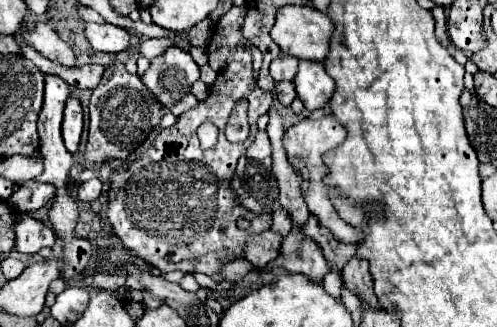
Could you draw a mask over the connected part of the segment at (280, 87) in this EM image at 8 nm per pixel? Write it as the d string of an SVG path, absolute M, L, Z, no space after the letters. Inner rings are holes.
M277 82L275 84L275 90L277 90L277 100L283 104L283 106L289 106L293 100L295 100L295 86L293 82Z

